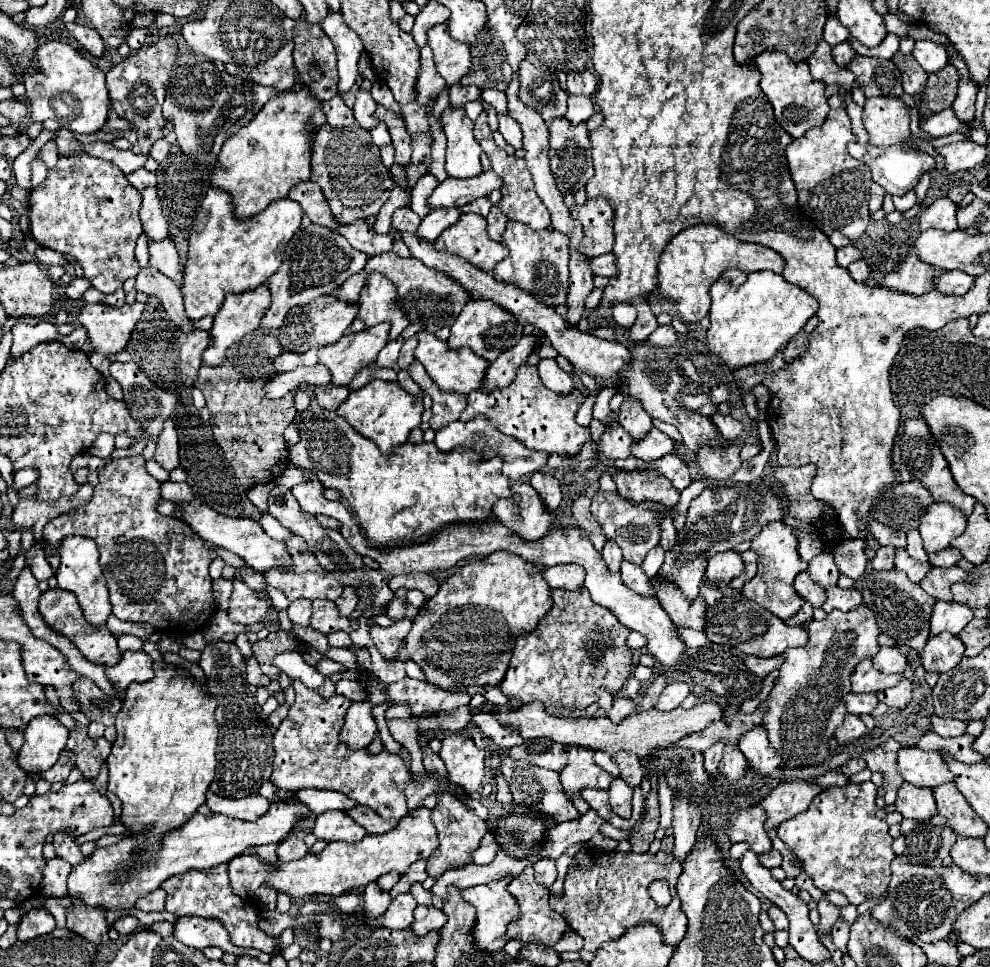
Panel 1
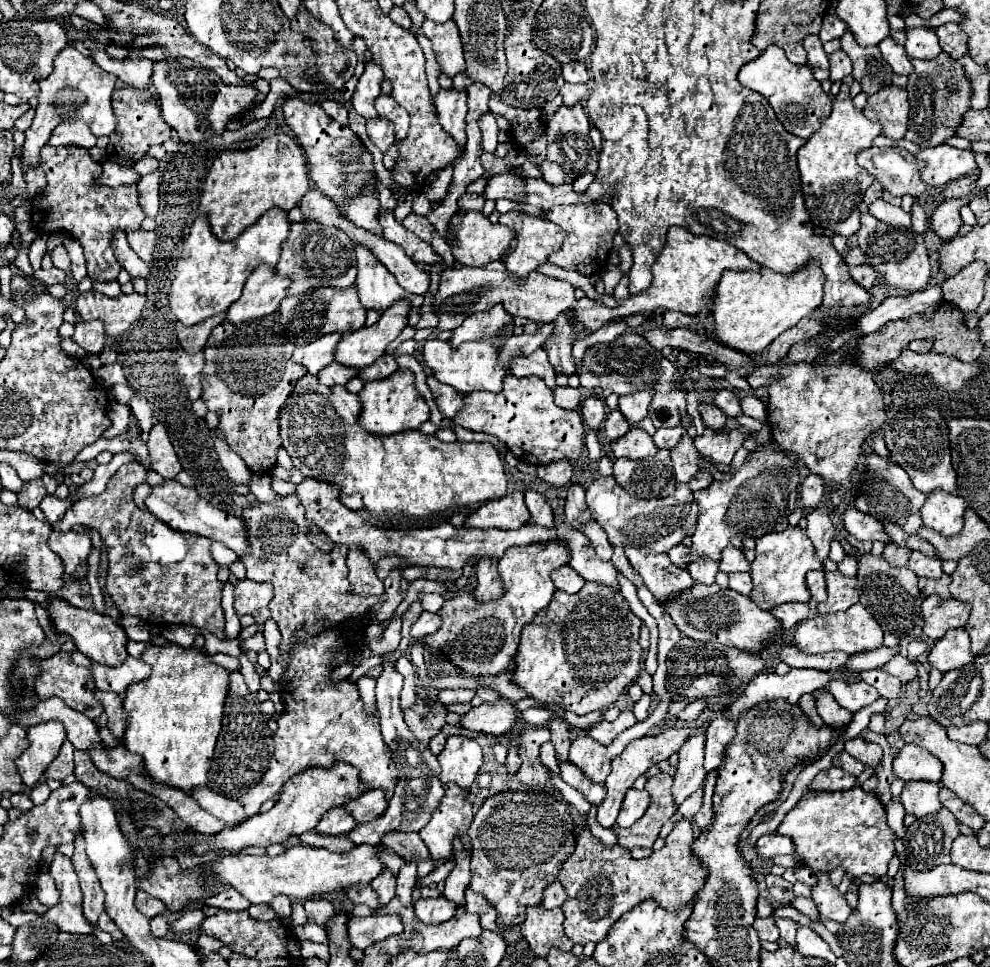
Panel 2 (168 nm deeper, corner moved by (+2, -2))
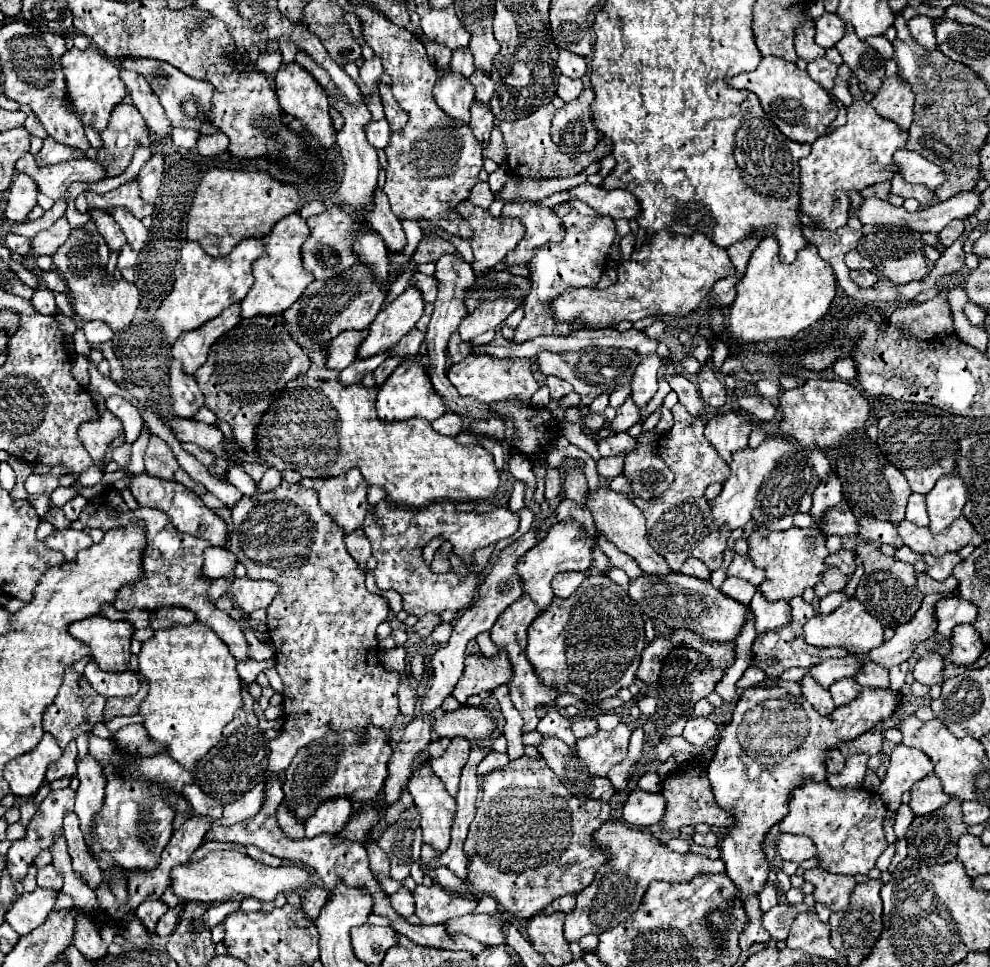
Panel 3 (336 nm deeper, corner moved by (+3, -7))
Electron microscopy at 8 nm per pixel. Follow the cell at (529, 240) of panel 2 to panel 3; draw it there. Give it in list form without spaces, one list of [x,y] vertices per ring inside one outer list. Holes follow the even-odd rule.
[[[510,201],[504,205],[502,213],[520,219],[520,223],[526,227],[524,239],[506,255],[508,265],[528,265],[536,247],[542,247],[544,243],[560,243],[560,239],[564,239],[564,225],[552,209],[538,207],[532,201]]]

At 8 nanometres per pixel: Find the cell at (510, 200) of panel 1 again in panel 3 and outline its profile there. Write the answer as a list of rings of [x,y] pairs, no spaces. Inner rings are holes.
[[[474,101],[470,127],[472,127],[472,131],[474,131],[474,137],[480,141],[480,145],[482,145],[482,147],[488,147],[488,143],[490,143],[490,131],[492,131],[492,127],[494,127],[494,115],[492,115],[490,107],[480,105],[480,103]]]

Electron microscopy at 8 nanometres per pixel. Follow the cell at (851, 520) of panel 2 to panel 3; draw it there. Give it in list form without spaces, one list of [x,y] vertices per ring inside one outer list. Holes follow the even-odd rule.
[[[846,501],[840,507],[828,511],[828,519],[824,519],[824,531],[828,531],[828,535],[840,535],[840,537],[858,535],[858,519]]]

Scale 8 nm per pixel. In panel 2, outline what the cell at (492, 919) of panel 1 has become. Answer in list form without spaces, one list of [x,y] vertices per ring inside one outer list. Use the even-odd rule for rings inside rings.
[[[505,790],[483,800],[469,826],[471,838],[471,884],[473,892],[483,894],[499,912],[501,930],[513,928],[525,920],[525,908],[543,902],[543,890],[557,880],[565,858],[575,850],[575,818],[563,798],[541,794],[539,790]]]

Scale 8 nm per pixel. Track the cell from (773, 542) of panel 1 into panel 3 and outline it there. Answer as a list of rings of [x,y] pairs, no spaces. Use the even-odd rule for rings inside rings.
[[[790,527],[788,531],[766,531],[766,529],[754,529],[748,537],[748,557],[754,561],[758,569],[764,569],[766,577],[760,583],[758,591],[768,601],[790,601],[792,597],[800,597],[808,587],[814,587],[820,579],[820,575],[828,569],[824,563],[828,551],[824,545],[824,535],[810,529]]]

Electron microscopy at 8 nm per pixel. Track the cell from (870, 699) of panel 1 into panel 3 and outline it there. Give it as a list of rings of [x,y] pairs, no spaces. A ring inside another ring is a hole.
[[[842,679],[840,683],[834,683],[830,687],[830,693],[832,693],[832,699],[838,707],[842,705],[848,705],[850,701],[854,701],[856,697],[860,697],[860,691],[862,687],[856,683],[856,679]]]

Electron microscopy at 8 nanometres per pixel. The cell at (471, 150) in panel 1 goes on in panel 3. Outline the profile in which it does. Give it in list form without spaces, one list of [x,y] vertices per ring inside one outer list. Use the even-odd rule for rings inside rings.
[[[446,69],[446,73],[434,87],[434,101],[448,117],[468,123],[470,107],[474,103],[474,91],[466,79],[460,79],[460,75],[452,75],[452,71]]]

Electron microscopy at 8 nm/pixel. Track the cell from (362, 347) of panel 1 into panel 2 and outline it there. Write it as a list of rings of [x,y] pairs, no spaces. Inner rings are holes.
[[[395,302],[373,326],[363,326],[351,334],[345,334],[337,346],[335,360],[343,366],[359,370],[373,364],[407,326],[409,310],[409,302]]]

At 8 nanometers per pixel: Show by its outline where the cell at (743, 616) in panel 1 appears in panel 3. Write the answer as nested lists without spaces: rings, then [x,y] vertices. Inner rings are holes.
[[[682,573],[672,575],[640,575],[630,581],[630,597],[640,605],[640,609],[654,619],[664,621],[674,631],[692,631],[704,641],[728,643],[734,641],[750,617],[750,607],[738,603],[736,599],[714,589],[710,581],[688,577]]]

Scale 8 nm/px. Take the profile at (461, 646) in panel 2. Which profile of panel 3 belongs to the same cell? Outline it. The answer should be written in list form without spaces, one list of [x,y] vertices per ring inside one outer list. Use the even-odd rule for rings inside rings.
[[[568,521],[568,523],[556,523],[554,527],[550,527],[548,535],[536,547],[532,547],[526,555],[522,555],[520,561],[516,563],[516,573],[522,579],[524,595],[528,595],[540,607],[540,611],[546,611],[554,597],[552,587],[550,587],[552,577],[560,571],[586,571],[592,561],[594,543],[596,543],[596,539],[588,539],[580,531],[578,523]]]

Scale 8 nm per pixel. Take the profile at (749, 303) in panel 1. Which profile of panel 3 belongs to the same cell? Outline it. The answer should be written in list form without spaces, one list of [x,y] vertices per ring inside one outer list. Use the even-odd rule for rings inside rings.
[[[762,239],[748,261],[748,269],[744,277],[736,283],[736,299],[728,311],[728,333],[738,343],[792,339],[798,331],[802,331],[804,327],[810,327],[812,323],[816,323],[816,319],[820,319],[820,315],[824,315],[824,311],[828,311],[834,295],[836,295],[836,275],[832,267],[818,255],[814,245],[808,243],[804,249],[798,251],[796,263],[784,265],[778,261],[776,239]]]

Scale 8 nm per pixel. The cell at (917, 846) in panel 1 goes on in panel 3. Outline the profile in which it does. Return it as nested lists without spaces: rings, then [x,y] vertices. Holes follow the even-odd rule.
[[[952,799],[942,809],[916,817],[912,825],[906,831],[906,843],[908,843],[908,857],[926,863],[926,865],[938,865],[938,863],[950,863],[956,859],[956,843],[958,837],[968,831],[968,825],[962,821],[960,815],[960,799]]]

